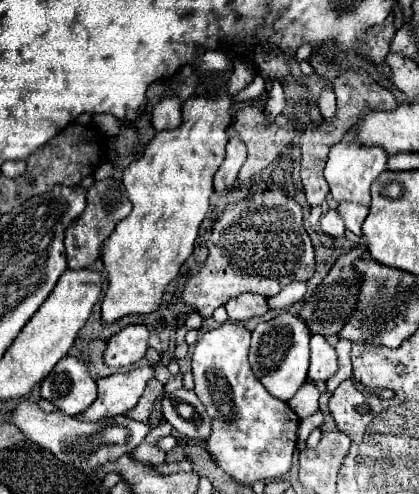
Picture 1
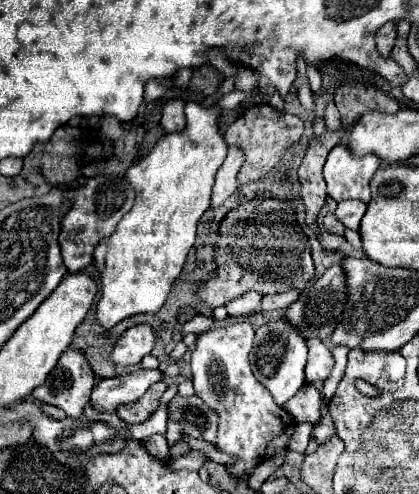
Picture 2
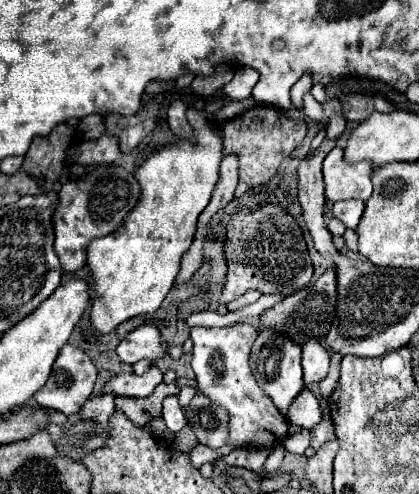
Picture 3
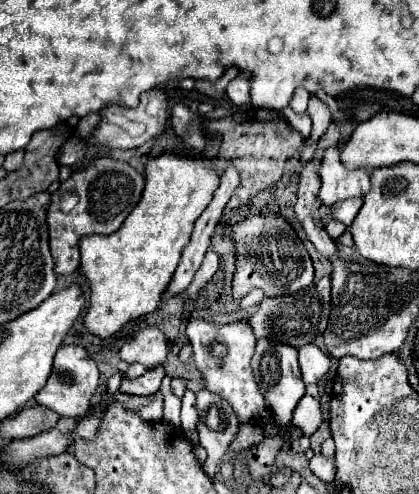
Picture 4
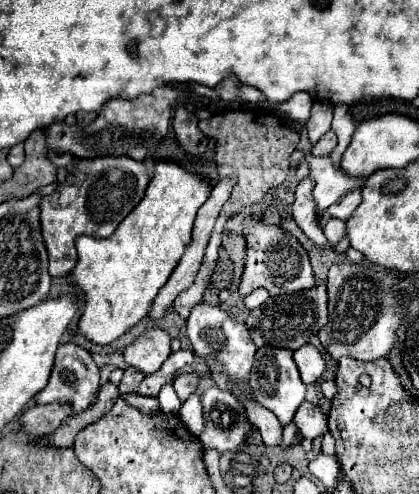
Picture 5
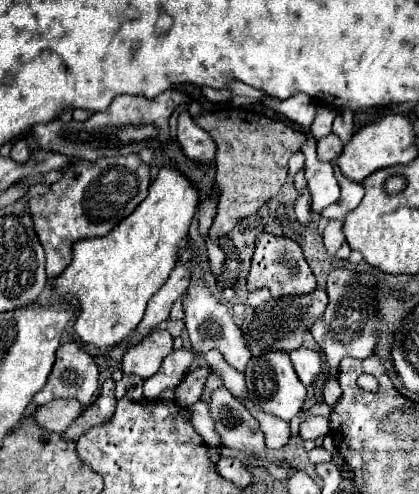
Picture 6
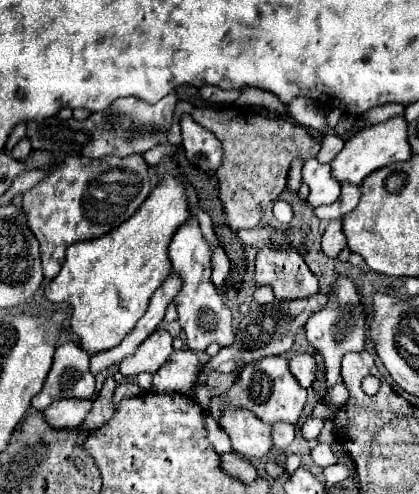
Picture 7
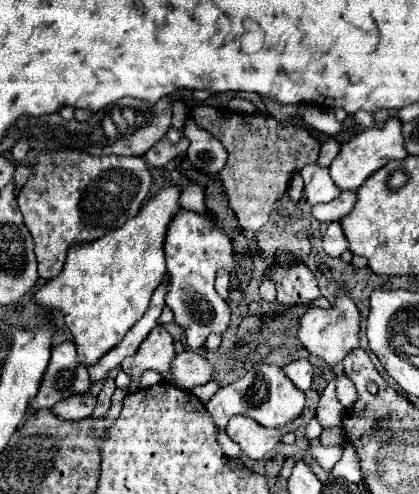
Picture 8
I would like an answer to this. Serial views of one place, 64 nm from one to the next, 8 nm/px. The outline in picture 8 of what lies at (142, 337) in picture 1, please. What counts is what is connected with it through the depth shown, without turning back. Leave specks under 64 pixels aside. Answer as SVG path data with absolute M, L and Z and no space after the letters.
M164 326L152 328L152 332L144 338L140 344L138 352L124 360L122 370L132 378L140 380L144 370L154 370L162 374L166 380L172 378L172 360L174 360L174 340L172 336L164 330Z

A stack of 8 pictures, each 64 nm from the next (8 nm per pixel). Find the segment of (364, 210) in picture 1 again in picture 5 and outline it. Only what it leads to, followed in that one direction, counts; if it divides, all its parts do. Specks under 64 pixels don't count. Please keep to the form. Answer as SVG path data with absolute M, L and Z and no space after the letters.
M356 188L352 192L348 192L346 196L342 196L336 204L332 204L326 212L332 218L340 218L340 220L348 220L348 216L358 208L358 204L362 202L362 190Z

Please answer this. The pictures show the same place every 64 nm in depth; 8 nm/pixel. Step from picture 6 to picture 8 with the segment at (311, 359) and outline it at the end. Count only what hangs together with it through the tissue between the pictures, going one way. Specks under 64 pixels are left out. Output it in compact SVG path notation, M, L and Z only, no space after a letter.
M306 358L292 360L282 370L298 390L306 392L310 388L310 384L312 384L312 364Z

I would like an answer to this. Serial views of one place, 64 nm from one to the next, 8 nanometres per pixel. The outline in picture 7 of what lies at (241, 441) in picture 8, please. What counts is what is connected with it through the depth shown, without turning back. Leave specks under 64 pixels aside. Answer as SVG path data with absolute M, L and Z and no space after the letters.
M224 408L224 414L220 416L220 428L230 436L234 450L242 456L262 458L274 448L272 428L262 420L256 420L252 412Z

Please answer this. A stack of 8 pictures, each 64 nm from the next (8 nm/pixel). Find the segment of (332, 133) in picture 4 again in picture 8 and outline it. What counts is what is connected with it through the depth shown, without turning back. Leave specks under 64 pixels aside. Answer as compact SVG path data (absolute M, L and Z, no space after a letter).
M328 138L324 144L322 144L322 150L320 150L320 156L318 156L318 162L320 166L330 166L330 162L336 158L340 150L340 144L334 140L334 138Z

